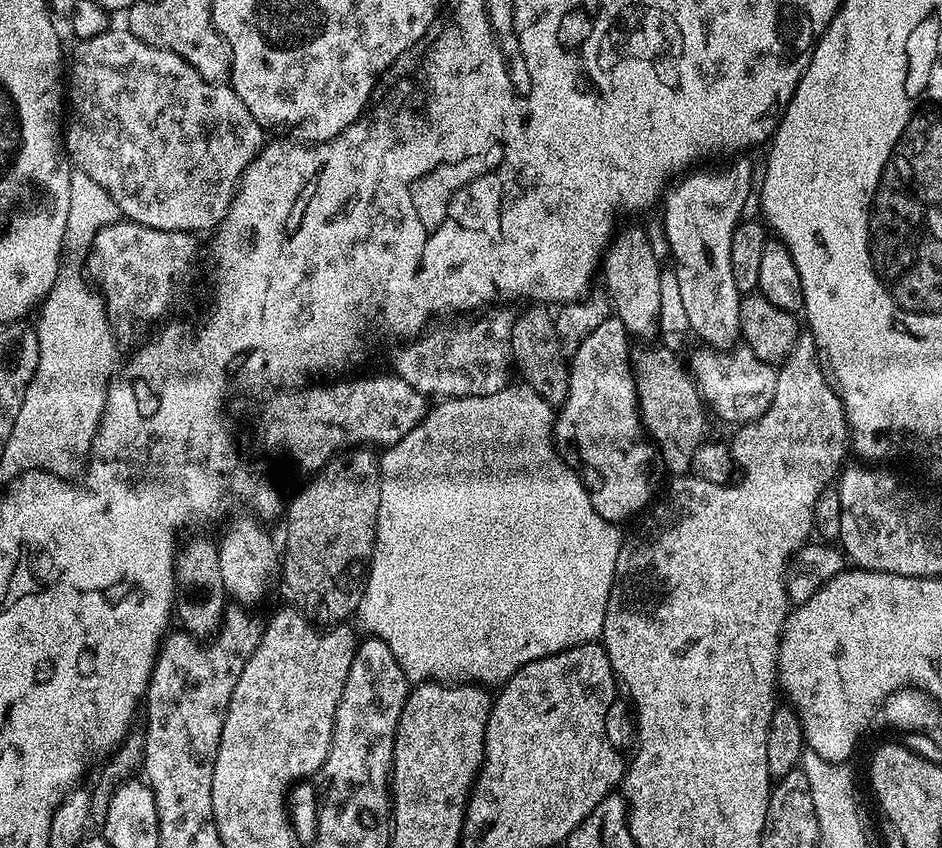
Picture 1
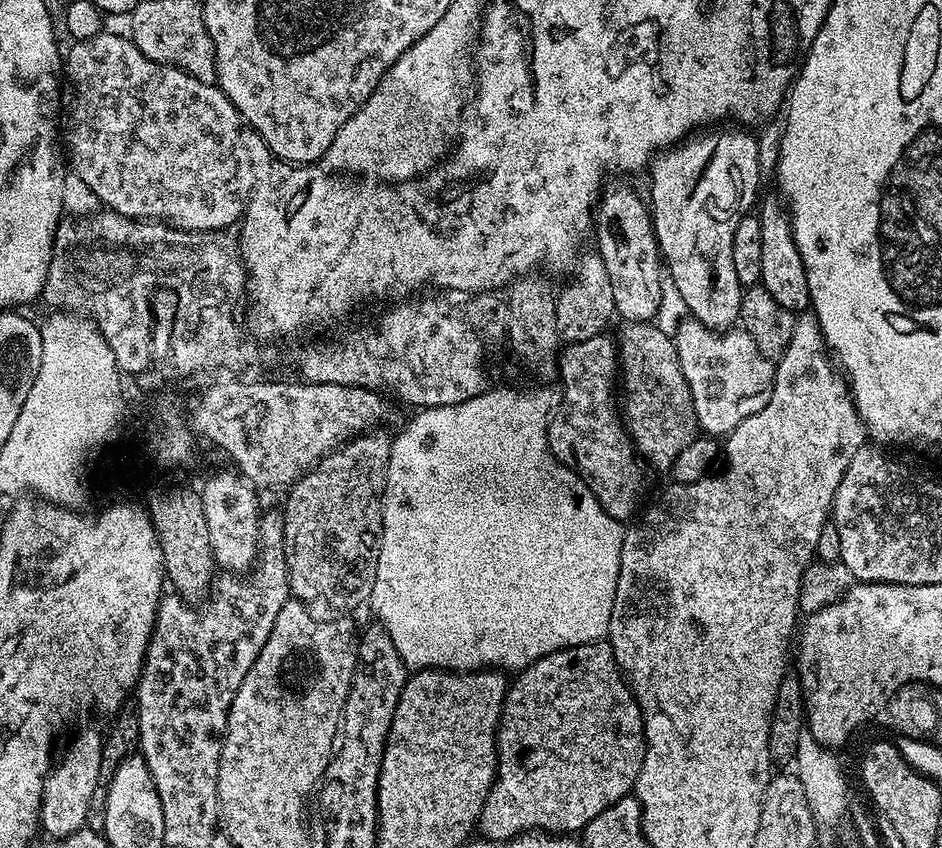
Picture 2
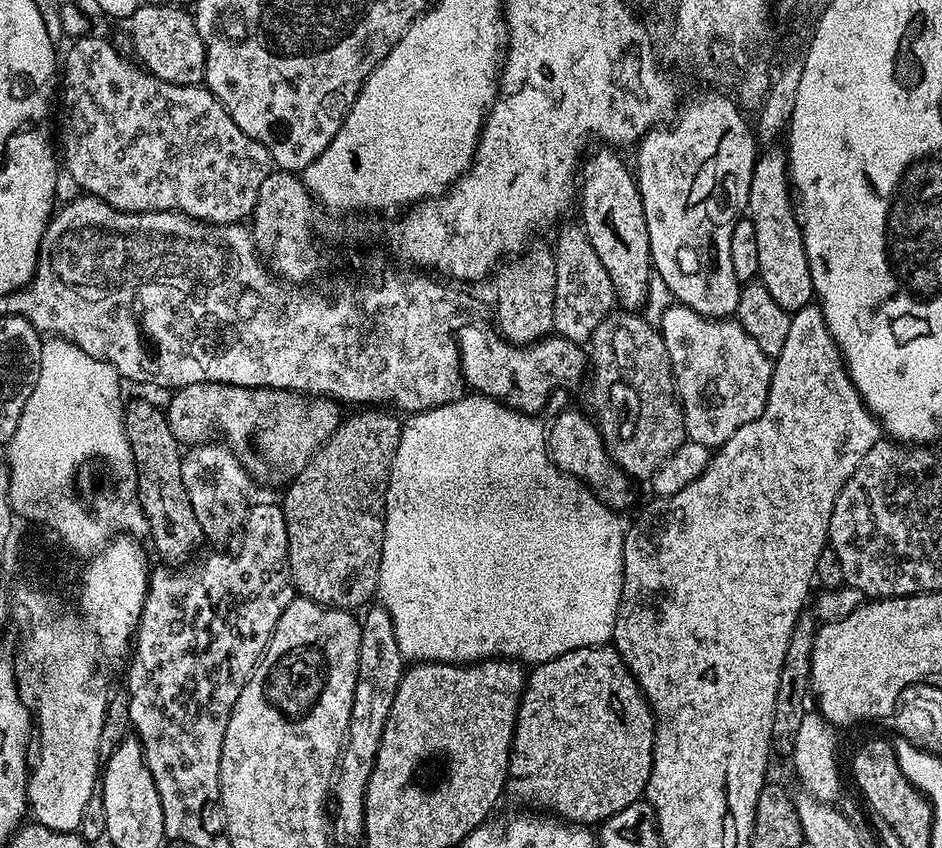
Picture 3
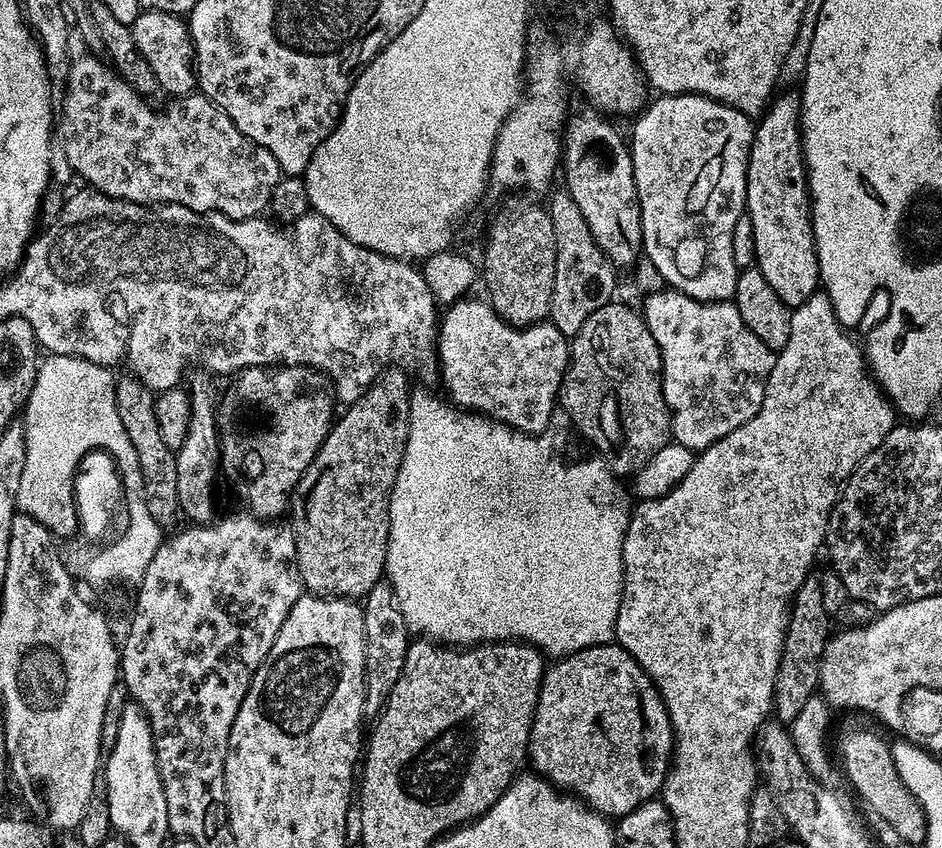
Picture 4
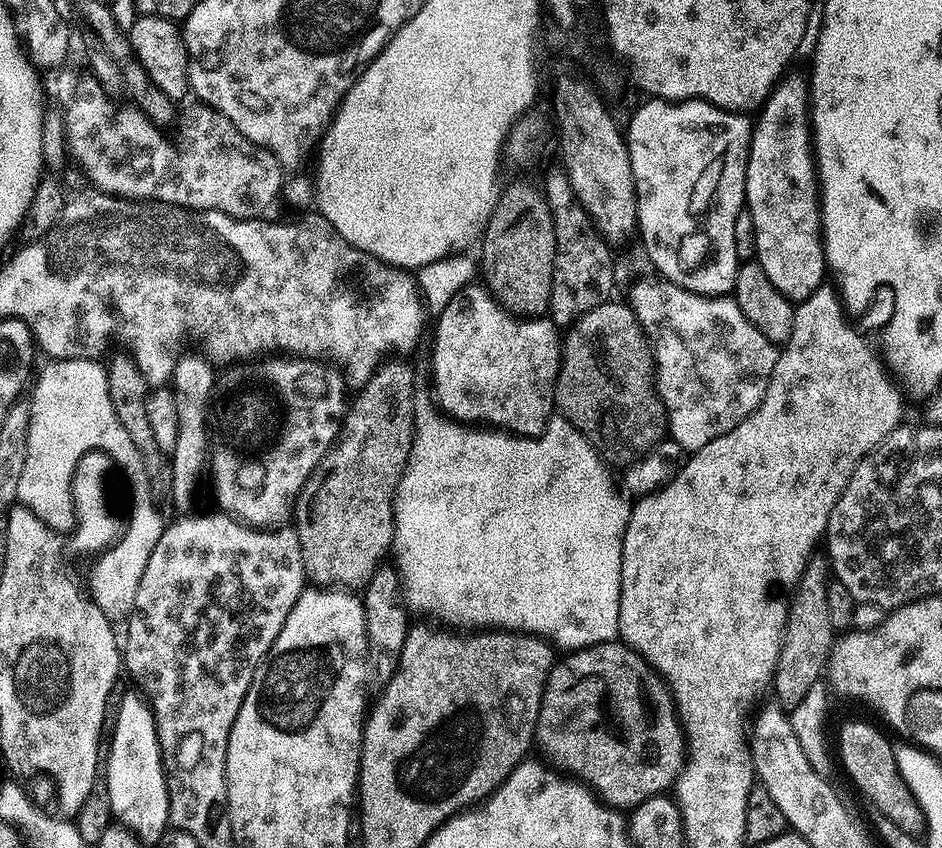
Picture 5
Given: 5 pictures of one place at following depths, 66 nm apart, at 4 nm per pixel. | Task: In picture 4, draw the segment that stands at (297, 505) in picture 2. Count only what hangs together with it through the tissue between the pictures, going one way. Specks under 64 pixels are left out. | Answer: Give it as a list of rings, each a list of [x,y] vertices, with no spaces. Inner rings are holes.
[[[392,366],[387,370],[380,373],[377,376],[373,384],[368,387],[360,397],[357,398],[353,404],[347,405],[343,410],[344,413],[339,413],[338,419],[333,423],[332,428],[328,432],[328,437],[324,439],[322,446],[314,462],[310,462],[308,469],[302,474],[302,478],[296,484],[296,491],[290,500],[290,527],[294,535],[296,535],[296,553],[298,554],[298,570],[300,571],[300,583],[311,595],[314,596],[327,596],[329,598],[363,598],[367,596],[369,590],[375,586],[375,584],[381,583],[382,577],[385,575],[384,563],[386,562],[386,550],[388,549],[388,539],[390,538],[390,494],[394,490],[394,482],[398,478],[398,470],[402,466],[402,458],[404,457],[404,451],[406,450],[406,442],[408,441],[408,431],[410,430],[410,414],[412,413],[412,402],[410,399],[410,387],[408,388],[408,376],[407,371],[401,370],[399,367]]]

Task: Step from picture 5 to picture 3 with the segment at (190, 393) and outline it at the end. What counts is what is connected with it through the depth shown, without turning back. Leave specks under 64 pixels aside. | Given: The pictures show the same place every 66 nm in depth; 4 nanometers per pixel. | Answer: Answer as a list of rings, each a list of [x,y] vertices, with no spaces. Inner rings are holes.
[[[201,442],[183,453],[182,483],[190,496],[190,506],[194,506],[198,526],[202,526],[205,541],[217,540],[220,543],[217,545],[224,546],[232,535],[235,537],[245,527],[250,507],[247,492],[250,477],[231,448],[220,442],[212,443]]]

